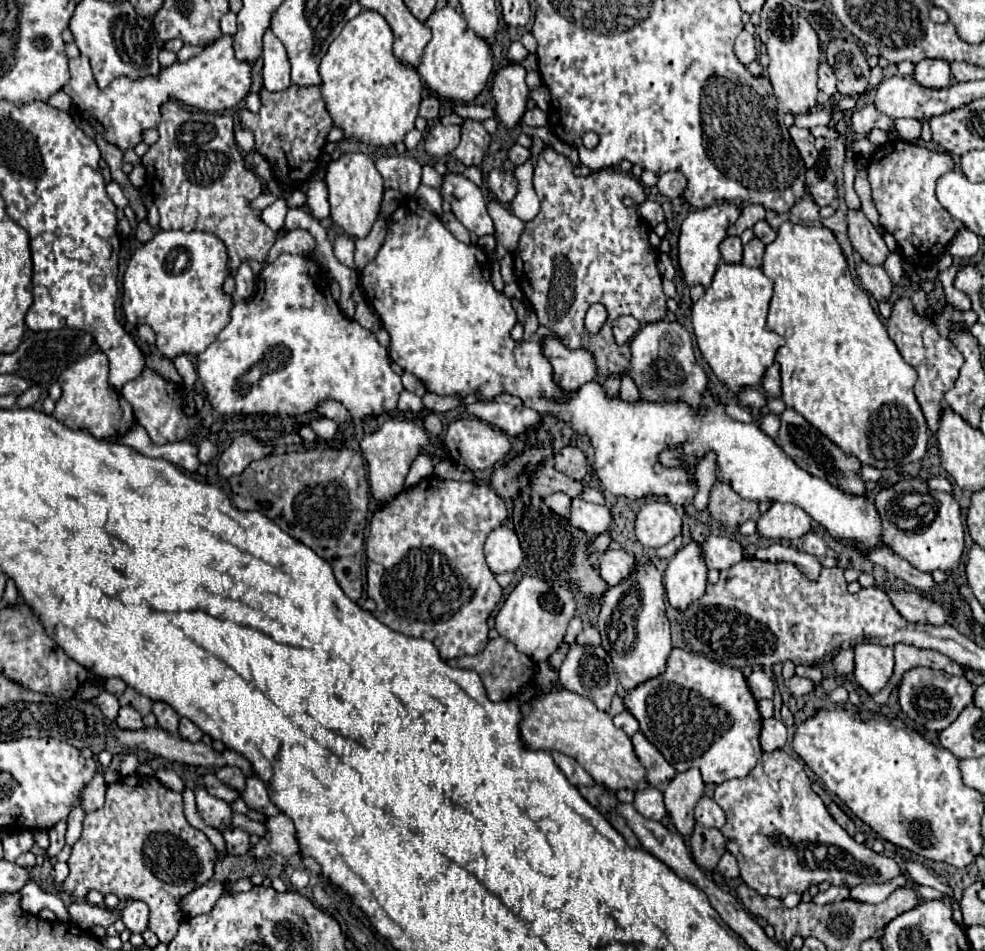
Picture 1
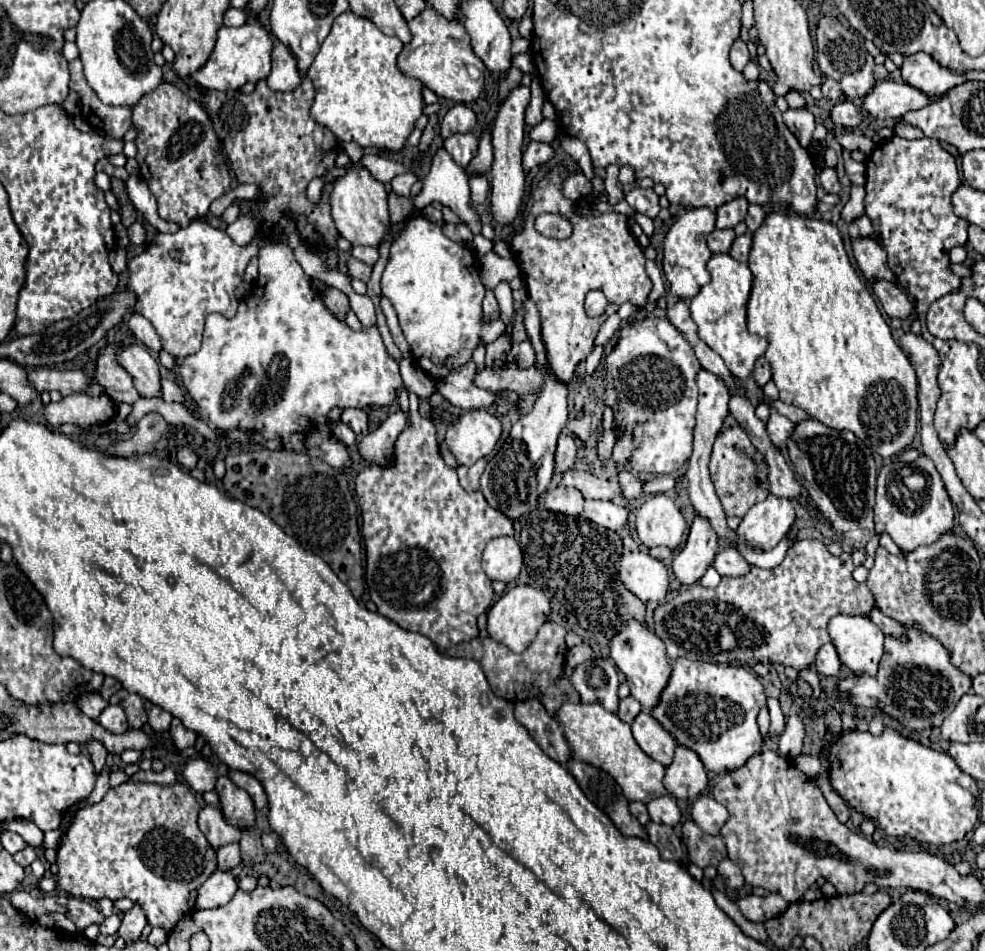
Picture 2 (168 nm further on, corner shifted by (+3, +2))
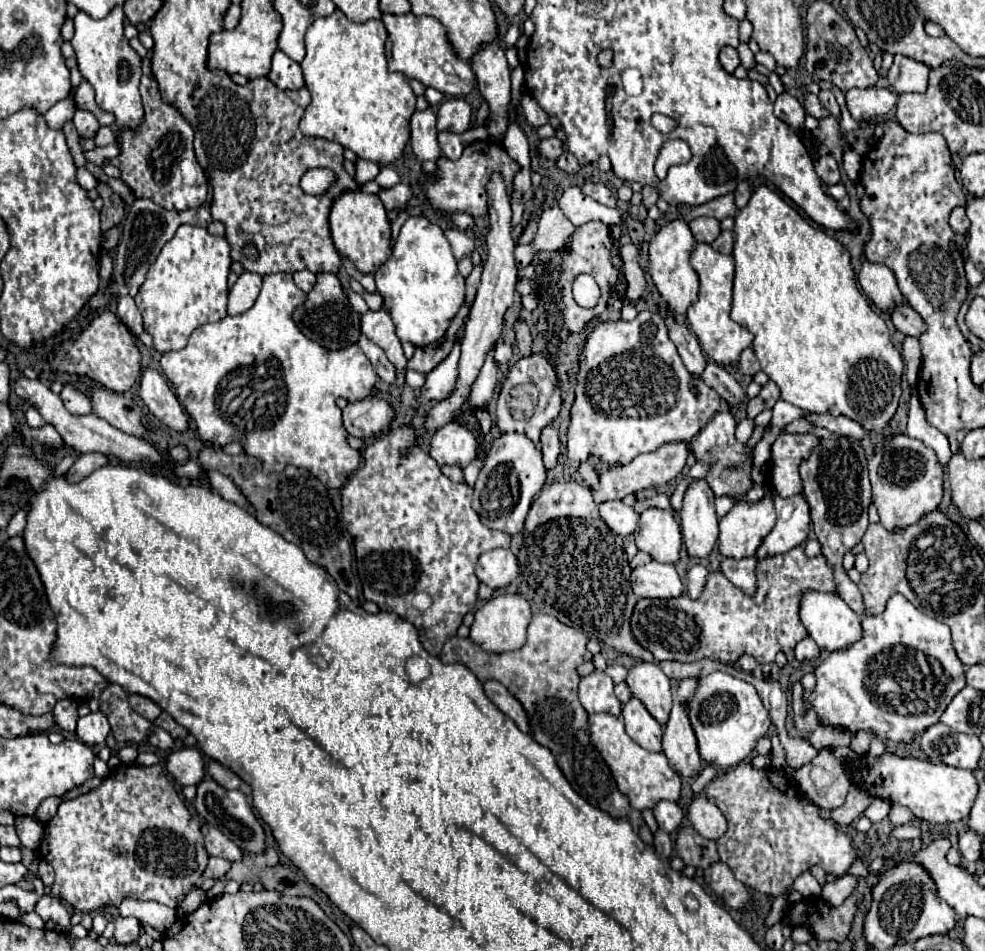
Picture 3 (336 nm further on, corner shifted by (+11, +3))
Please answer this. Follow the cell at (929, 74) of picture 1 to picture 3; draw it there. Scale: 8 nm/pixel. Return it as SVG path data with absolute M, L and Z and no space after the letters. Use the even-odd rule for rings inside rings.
M894 55L894 63L888 71L888 81L896 93L924 93L928 87L928 73L930 67L924 63L906 55Z

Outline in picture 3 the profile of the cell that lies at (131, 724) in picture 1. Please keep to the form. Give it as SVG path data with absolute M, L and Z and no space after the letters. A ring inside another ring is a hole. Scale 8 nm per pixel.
M102 711L88 713L78 719L78 729L76 735L86 743L86 745L96 745L104 743L110 733L110 723Z

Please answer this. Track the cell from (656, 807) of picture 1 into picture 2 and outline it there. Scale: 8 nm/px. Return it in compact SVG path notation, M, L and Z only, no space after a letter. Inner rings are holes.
M660 796L652 802L646 804L648 806L648 812L650 812L650 818L652 822L660 822L660 824L668 824L668 826L676 826L680 822L680 808L678 808L678 802L674 796Z

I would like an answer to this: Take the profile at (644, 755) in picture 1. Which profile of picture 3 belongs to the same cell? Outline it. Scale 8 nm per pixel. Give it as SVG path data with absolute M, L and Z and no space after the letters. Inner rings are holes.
M630 699L622 707L622 719L626 723L626 733L644 749L658 753L662 741L662 725L644 709L638 699Z

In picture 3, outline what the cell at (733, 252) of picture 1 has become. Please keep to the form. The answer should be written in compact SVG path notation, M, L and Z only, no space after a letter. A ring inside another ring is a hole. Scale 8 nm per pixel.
M698 217L694 221L690 221L690 229L692 229L692 235L698 243L706 243L710 245L718 235L720 235L720 223L712 217Z

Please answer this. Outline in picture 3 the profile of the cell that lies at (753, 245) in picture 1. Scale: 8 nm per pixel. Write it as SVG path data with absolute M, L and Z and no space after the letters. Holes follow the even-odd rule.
M722 231L720 237L712 243L712 247L720 253L726 253L730 255L734 251L734 231Z

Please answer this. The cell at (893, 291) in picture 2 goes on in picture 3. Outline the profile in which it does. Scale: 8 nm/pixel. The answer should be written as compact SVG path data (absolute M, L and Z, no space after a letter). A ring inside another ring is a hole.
M906 303L894 307L892 313L890 313L890 319L892 319L894 327L896 327L898 331L902 331L904 335L914 335L914 337L918 337L918 335L924 331L924 321L922 321L922 317L920 317L910 305L906 305Z

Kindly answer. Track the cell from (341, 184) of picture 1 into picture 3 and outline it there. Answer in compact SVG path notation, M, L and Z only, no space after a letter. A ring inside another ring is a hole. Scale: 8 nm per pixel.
M350 189L338 195L330 207L330 233L340 255L346 255L358 271L376 273L376 269L390 257L390 221L378 195Z

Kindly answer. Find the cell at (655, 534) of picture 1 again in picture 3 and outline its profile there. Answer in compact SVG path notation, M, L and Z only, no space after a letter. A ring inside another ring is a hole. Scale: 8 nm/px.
M648 507L640 513L634 541L640 551L648 553L660 563L676 563L682 547L680 525L674 521L670 511Z

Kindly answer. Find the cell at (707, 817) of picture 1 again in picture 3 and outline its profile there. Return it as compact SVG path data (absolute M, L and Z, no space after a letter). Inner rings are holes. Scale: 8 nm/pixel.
M696 797L690 805L688 805L688 821L692 823L692 827L706 839L718 839L726 833L726 819L720 813L720 809L710 803L706 797Z

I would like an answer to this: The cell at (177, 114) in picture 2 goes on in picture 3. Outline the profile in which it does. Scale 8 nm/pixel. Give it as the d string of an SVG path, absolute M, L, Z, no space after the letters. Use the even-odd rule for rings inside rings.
M144 75L140 83L140 93L144 105L144 121L136 127L118 131L122 153L116 159L112 159L112 165L116 165L122 171L122 181L134 191L136 197L150 199L168 211L198 209L208 197L208 177L202 171L202 167L196 165L196 185L188 187L180 169L180 161L184 159L198 163L192 145L194 129L174 103L162 99L156 79Z

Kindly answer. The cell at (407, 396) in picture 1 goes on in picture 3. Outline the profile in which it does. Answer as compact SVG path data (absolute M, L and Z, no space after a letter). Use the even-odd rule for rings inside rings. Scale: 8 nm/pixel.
M402 425L402 427L392 427L388 429L386 433L382 433L374 443L370 443L366 449L364 449L364 465L360 469L356 469L348 483L342 487L342 515L344 515L344 523L346 523L346 529L348 533L354 537L354 549L356 549L356 567L358 567L358 577L362 581L362 589L364 589L364 597L368 601L374 601L378 605L380 611L386 611L386 613L396 613L400 619L412 623L418 631L420 631L420 641L424 645L424 649L432 655L440 655L442 653L442 647L444 643L456 635L458 627L462 625L462 619L468 611L474 611L476 603L478 603L478 577L474 573L476 569L476 559L480 553L488 551L488 549L496 549L496 547L510 547L510 535L502 533L502 531L494 531L490 527L486 527L478 513L472 509L472 487L468 487L466 483L454 483L450 481L448 477L442 475L438 463L428 455L428 451L424 451L424 447L418 443L418 429L412 427L412 425ZM416 593L428 593L432 597L432 605L426 609L426 611L418 611L414 605L412 605L412 599Z

